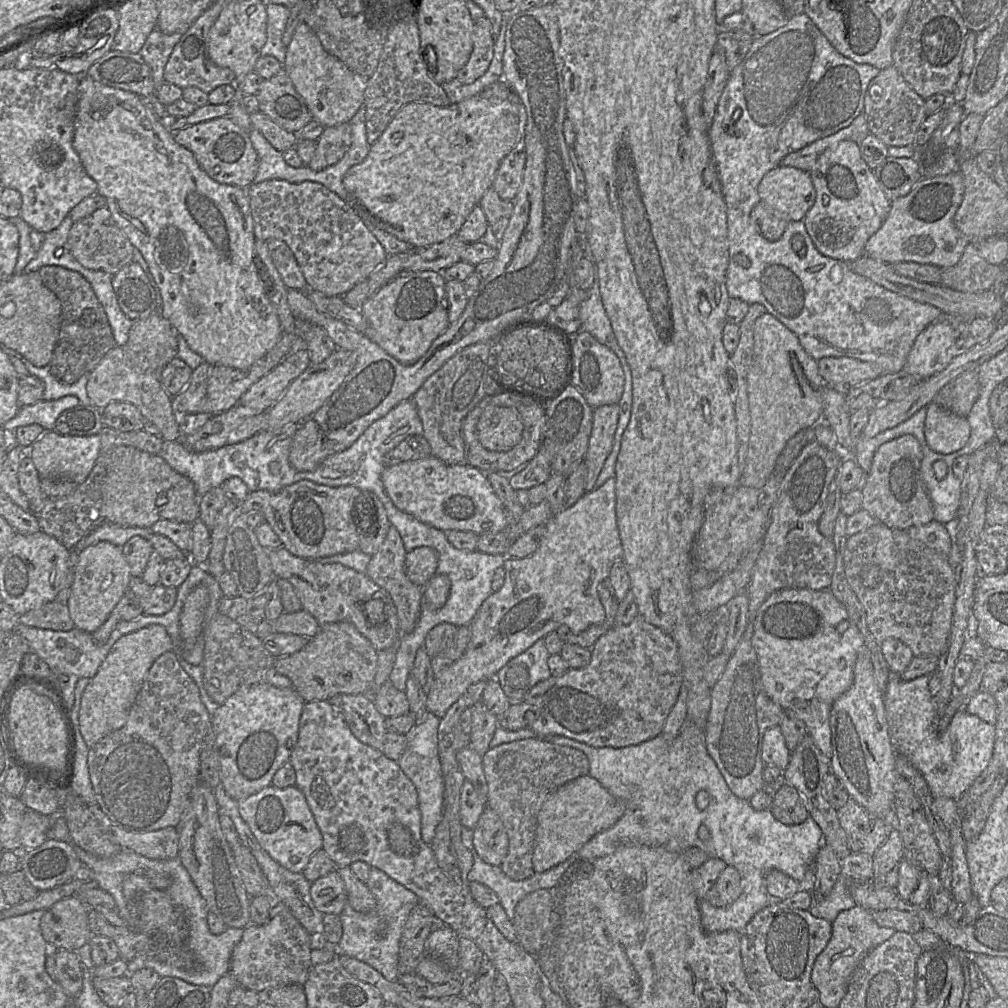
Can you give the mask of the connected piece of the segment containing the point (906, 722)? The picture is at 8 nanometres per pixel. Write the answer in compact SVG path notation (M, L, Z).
M890 671L883 693L891 742L897 756L906 758L925 778L934 799L945 797L956 802L988 767L994 752L995 725L959 710L943 733L938 730L939 705L930 693L930 675L905 681Z

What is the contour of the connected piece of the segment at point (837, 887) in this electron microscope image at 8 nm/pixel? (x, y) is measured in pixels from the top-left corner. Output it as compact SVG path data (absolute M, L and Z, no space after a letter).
M840 875L828 896L823 899L816 899L813 894L813 904L808 909L811 914L815 917L833 922L840 912L857 905L850 895L849 881L851 880Z

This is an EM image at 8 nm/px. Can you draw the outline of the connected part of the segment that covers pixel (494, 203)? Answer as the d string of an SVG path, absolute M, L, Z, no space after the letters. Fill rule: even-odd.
M490 187L481 198L479 205L484 211L495 238L500 242L513 212L513 201L500 198Z

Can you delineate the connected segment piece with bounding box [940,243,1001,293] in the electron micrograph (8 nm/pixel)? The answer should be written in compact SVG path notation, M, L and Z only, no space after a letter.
M970 243L956 265L941 268L940 285L969 293L990 290L1000 270L1001 265L987 262L978 254L976 244Z

